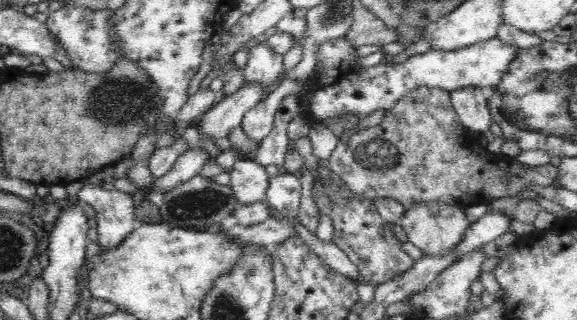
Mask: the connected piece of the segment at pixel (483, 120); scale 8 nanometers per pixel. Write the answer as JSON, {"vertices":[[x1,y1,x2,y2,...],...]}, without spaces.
{"vertices":[[465,86,451,91,451,103,466,129,486,132,493,117,488,109,489,93,480,87]]}

